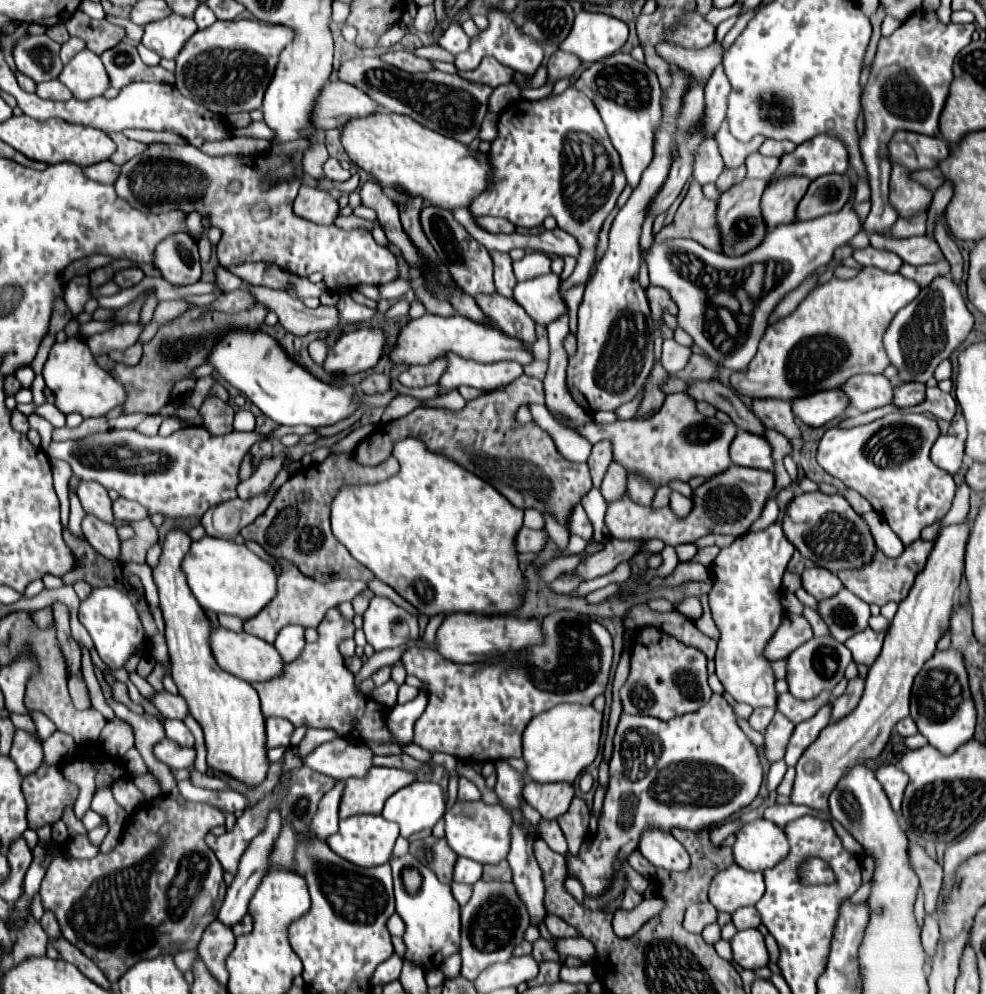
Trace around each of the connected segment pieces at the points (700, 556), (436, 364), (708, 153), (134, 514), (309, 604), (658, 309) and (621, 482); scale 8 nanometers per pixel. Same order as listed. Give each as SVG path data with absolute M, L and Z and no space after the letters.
M709 546L703 548L702 550L698 550L696 556L692 559L706 567L710 567L712 565L713 560L715 560L718 555L720 548L717 546Z
M434 360L426 366L408 366L408 370L398 376L398 382L406 388L422 388L428 384L436 384L440 372L444 372L444 360Z
M708 140L708 144L704 144L704 148L700 148L700 152L696 154L696 168L694 168L694 178L700 184L708 184L708 182L716 182L718 176L722 174L724 164L722 158L718 154L716 148L716 140Z
M118 498L112 504L112 512L116 518L146 518L148 512L144 506L128 500L128 498Z
M276 558L276 562L282 570L278 576L278 596L272 600L272 604L268 604L268 608L264 608L264 612L260 612L252 620L244 622L244 632L258 636L270 644L274 642L280 628L284 628L288 624L300 624L304 628L306 626L316 628L330 608L334 608L340 602L352 600L358 592L368 588L366 582L358 582L358 580L332 580L328 584L316 584L314 580L308 580L290 560Z
M650 284L646 289L646 295L655 321L660 318L664 309L668 310L672 315L677 315L678 308L667 290Z
M612 462L608 466L608 472L606 472L606 476L602 480L602 486L600 486L606 502L616 500L626 492L626 476L628 476L626 468L620 466L618 462Z

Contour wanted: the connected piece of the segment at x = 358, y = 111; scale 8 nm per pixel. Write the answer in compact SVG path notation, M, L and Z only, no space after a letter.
M342 80L330 82L320 96L320 108L316 108L318 128L342 128L352 118L362 118L380 112L382 106L372 100L360 88Z

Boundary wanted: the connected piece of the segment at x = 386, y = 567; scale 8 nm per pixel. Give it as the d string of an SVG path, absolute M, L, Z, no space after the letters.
M412 436L400 440L392 448L392 456L400 464L400 472L398 474L394 474L388 480L378 482L378 484L346 484L346 486L340 488L340 492L332 500L330 520L332 520L334 536L338 538L338 542L344 544L348 548L348 552L360 564L364 564L368 570L372 570L372 574L378 580L382 580L384 584L392 586L402 598L406 598L414 608L418 608L420 614L428 614L428 616L450 614L450 612L504 614L504 612L510 612L510 610L518 608L518 604L520 604L520 592L522 592L522 578L524 576L522 576L522 572L518 568L518 558L516 558L516 550L514 550L514 536L522 528L522 510L514 508L508 500L504 500L504 496L500 496L500 492L496 492L496 488L488 486L484 480L480 480L476 474L468 472L460 464L452 462L448 456L440 456L436 452L430 452L426 448L426 444L422 444L422 440L416 440Z

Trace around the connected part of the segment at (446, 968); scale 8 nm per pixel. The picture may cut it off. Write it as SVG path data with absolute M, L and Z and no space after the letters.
M452 954L452 956L444 958L440 970L444 972L446 978L456 978L460 974L460 954Z

